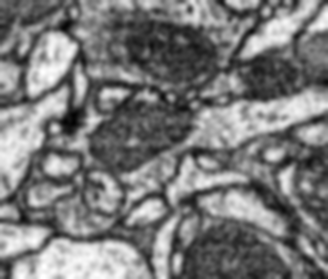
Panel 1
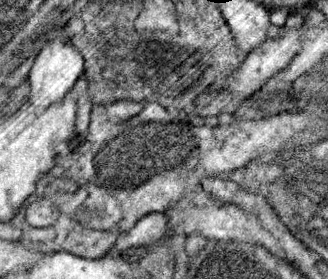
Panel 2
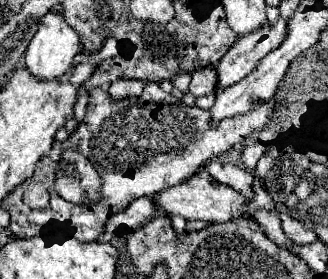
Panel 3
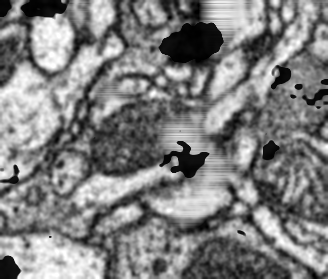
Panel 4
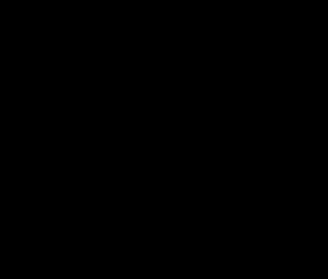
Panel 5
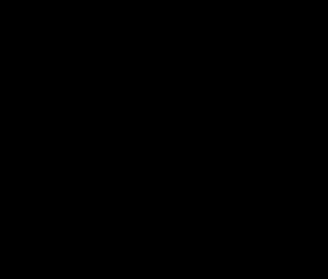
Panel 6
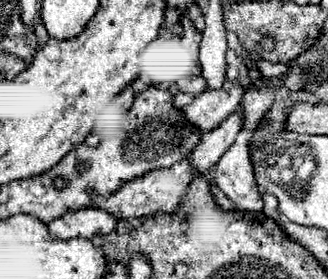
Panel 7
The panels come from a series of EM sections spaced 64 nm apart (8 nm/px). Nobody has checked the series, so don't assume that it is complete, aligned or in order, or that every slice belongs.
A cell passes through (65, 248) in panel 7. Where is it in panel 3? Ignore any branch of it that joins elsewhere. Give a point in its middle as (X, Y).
(56, 274)

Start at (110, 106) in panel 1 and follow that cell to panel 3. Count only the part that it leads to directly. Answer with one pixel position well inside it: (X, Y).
(123, 89)

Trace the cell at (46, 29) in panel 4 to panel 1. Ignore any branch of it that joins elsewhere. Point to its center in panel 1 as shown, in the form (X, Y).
(52, 58)

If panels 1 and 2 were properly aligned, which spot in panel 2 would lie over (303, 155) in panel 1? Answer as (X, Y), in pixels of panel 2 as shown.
(306, 175)

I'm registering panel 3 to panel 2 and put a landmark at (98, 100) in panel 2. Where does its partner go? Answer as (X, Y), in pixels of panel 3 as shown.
(94, 82)

